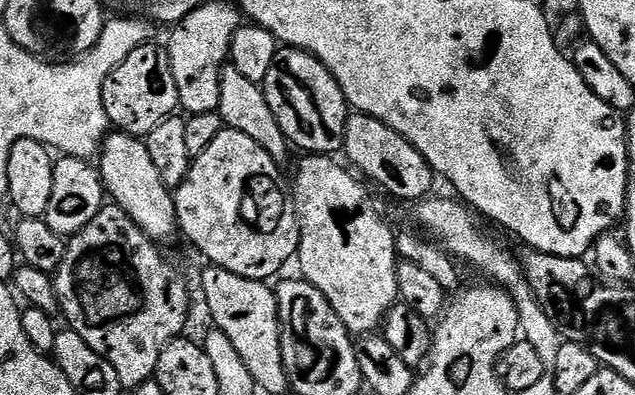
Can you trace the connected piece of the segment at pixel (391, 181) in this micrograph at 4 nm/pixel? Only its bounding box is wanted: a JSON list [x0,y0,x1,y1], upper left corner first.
[343,112,437,203]

